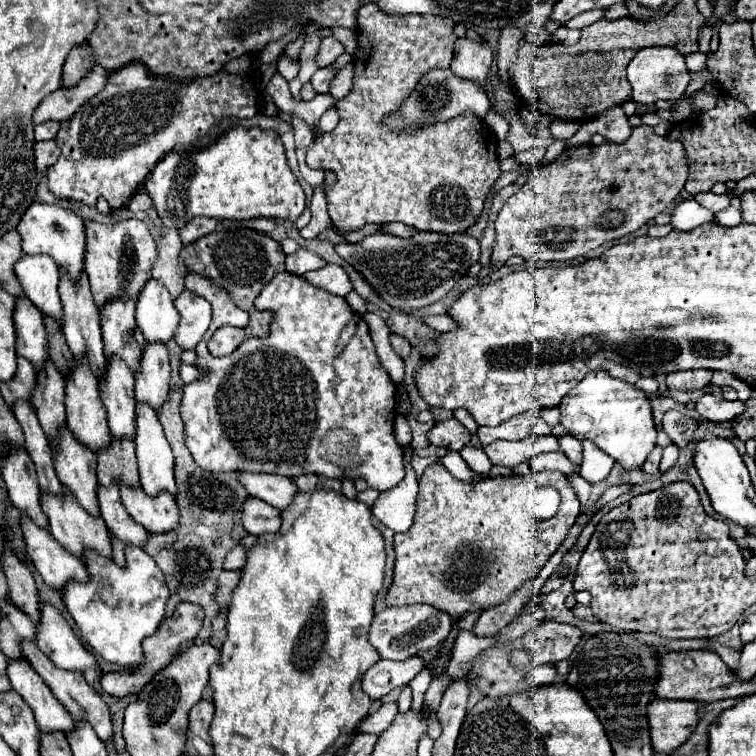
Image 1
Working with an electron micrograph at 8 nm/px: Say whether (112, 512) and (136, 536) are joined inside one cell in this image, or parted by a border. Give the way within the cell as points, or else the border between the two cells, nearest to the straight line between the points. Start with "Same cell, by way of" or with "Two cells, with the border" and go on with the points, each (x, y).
Same cell, by way of (114, 524)

